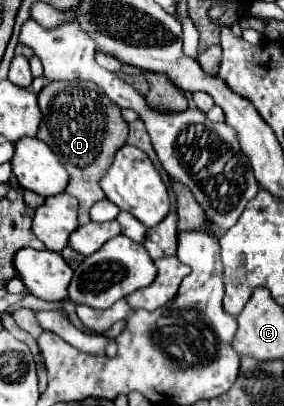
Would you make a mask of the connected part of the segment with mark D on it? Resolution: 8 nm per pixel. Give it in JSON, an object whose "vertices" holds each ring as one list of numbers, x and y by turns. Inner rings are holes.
{"vertices":[[81,81,47,83,39,93,39,107,43,121,37,139,45,141,67,169,71,179,65,193,79,201,79,223,87,225,91,221,91,205,105,197,99,179,105,169,109,169,117,149,121,149,127,141,127,123,121,115,121,107,117,107,95,83]]}

